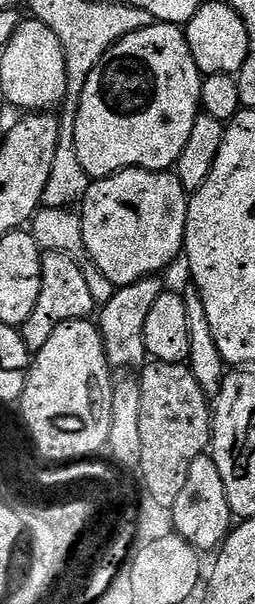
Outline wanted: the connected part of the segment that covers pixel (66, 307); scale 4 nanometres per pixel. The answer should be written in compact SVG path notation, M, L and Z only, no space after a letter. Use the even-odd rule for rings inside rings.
M44 251L40 264L42 289L38 293L38 305L34 305L34 313L30 313L23 327L19 328L21 337L26 341L26 349L33 353L40 351L42 345L50 341L50 333L54 333L58 325L75 319L87 319L98 307L94 297L90 297L90 289L86 285L86 277L82 277L82 269L74 265L74 261L65 251Z

